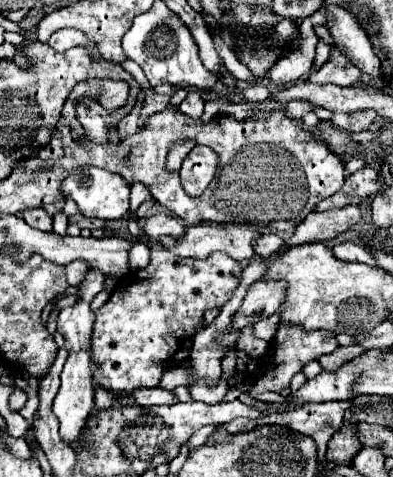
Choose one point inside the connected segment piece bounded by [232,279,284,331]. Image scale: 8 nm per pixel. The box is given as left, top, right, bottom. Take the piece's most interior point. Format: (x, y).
(264, 297)

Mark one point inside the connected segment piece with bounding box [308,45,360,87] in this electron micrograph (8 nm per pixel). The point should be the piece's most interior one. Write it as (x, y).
(338, 70)

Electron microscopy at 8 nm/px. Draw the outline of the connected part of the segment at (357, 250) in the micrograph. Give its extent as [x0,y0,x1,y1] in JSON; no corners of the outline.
[332,241,376,265]

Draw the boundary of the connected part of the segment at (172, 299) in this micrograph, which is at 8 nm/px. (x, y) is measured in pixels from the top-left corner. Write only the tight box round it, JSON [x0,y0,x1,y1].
[92,213,242,393]

